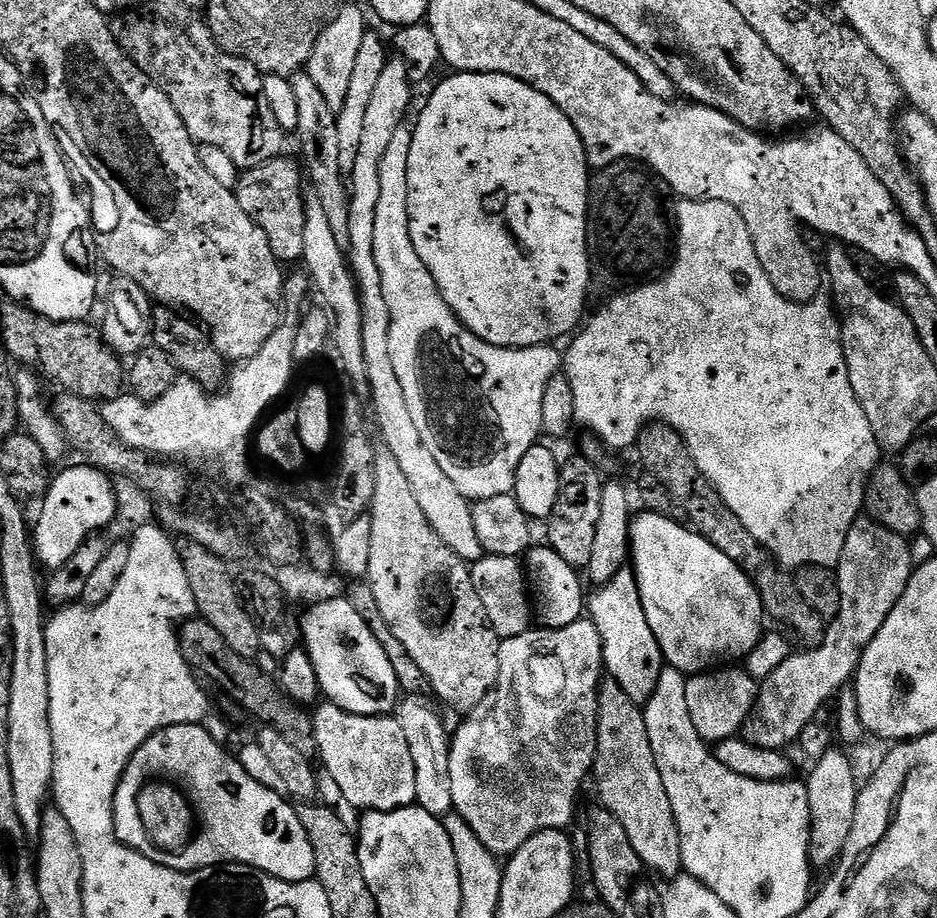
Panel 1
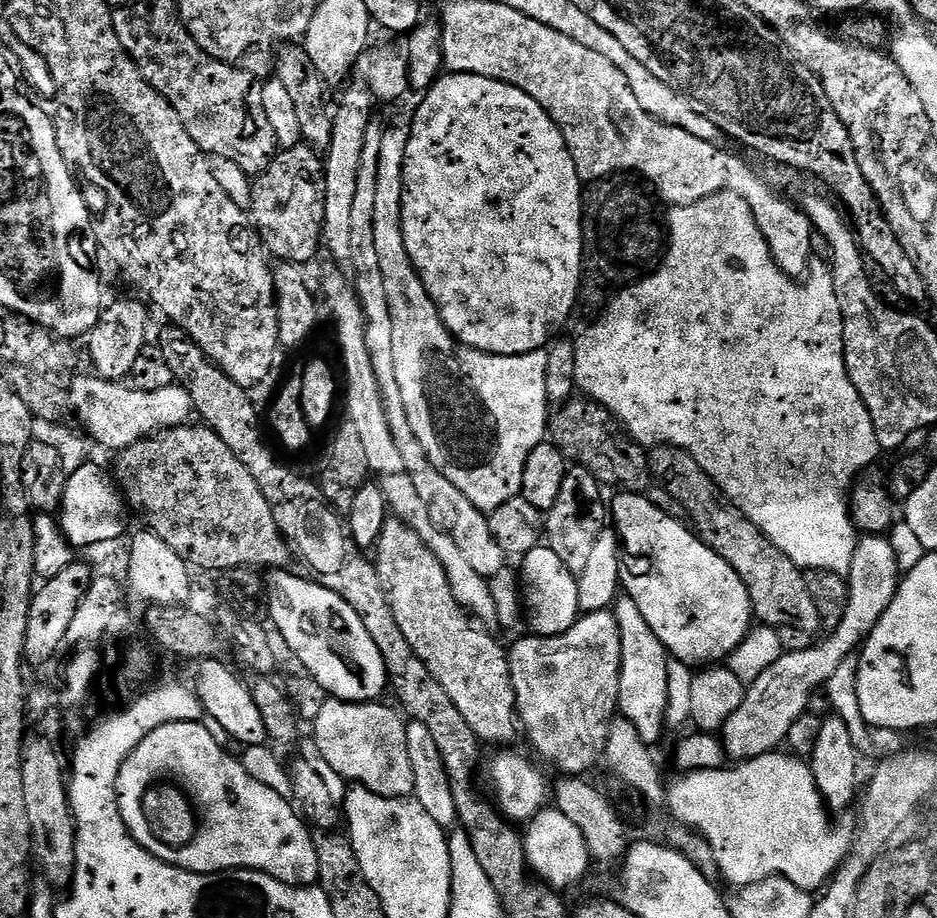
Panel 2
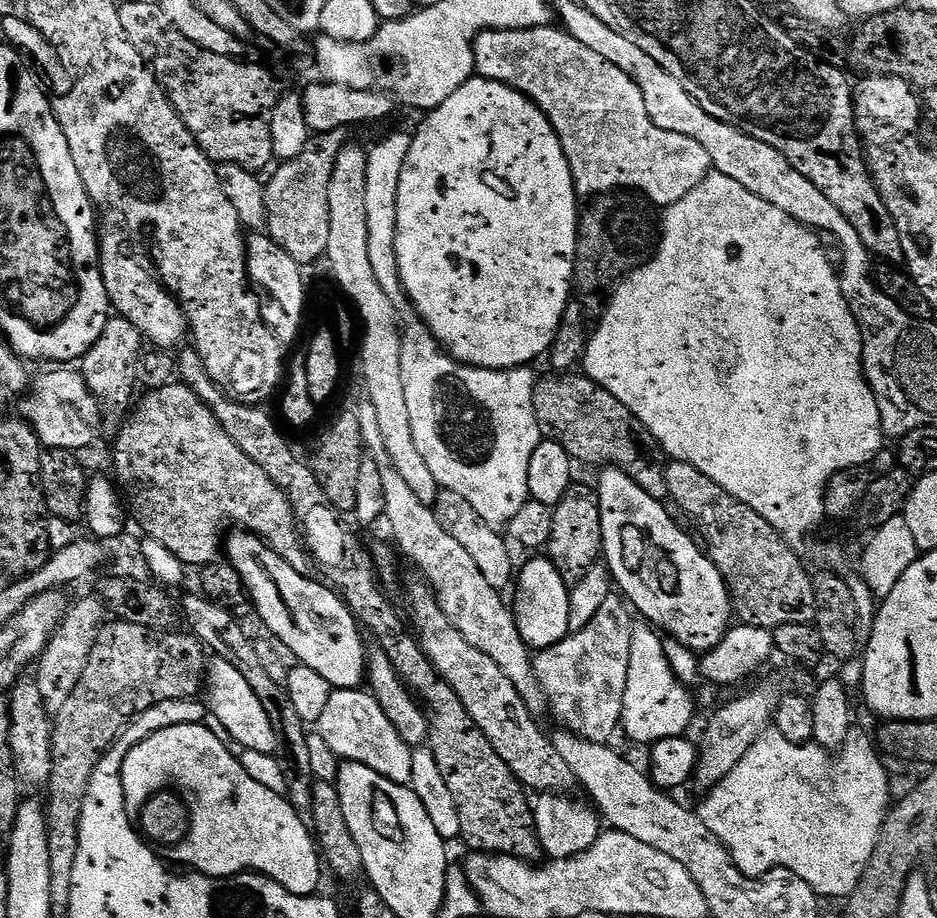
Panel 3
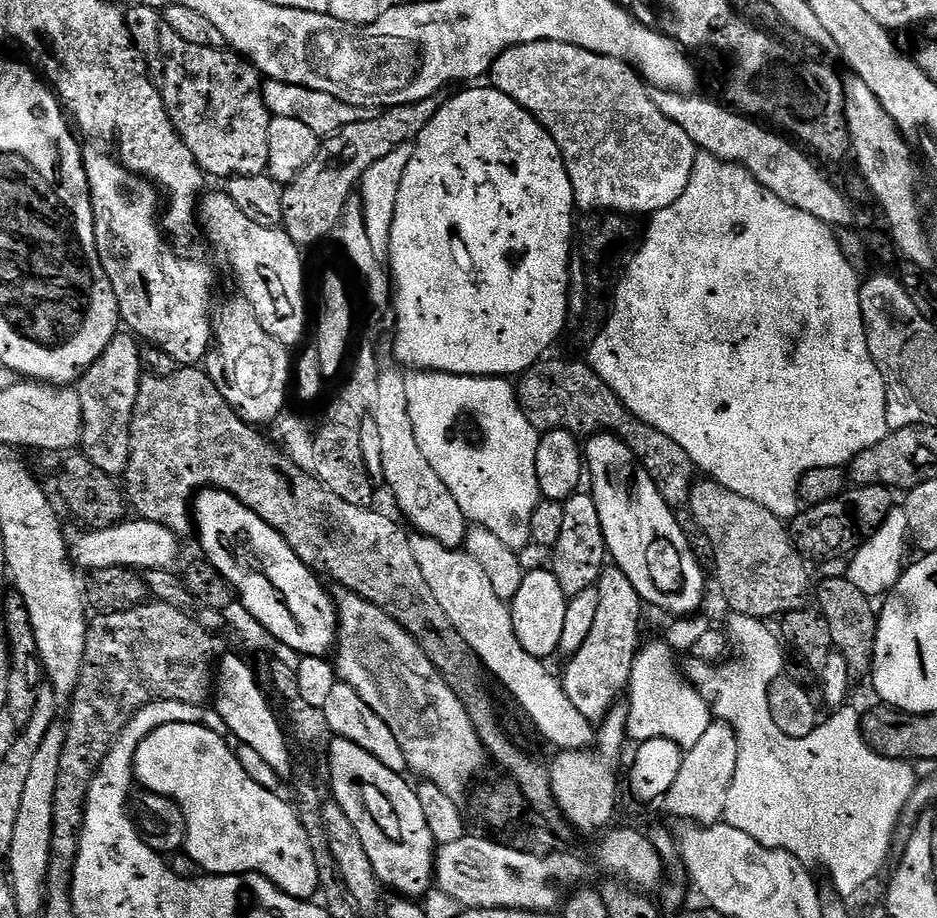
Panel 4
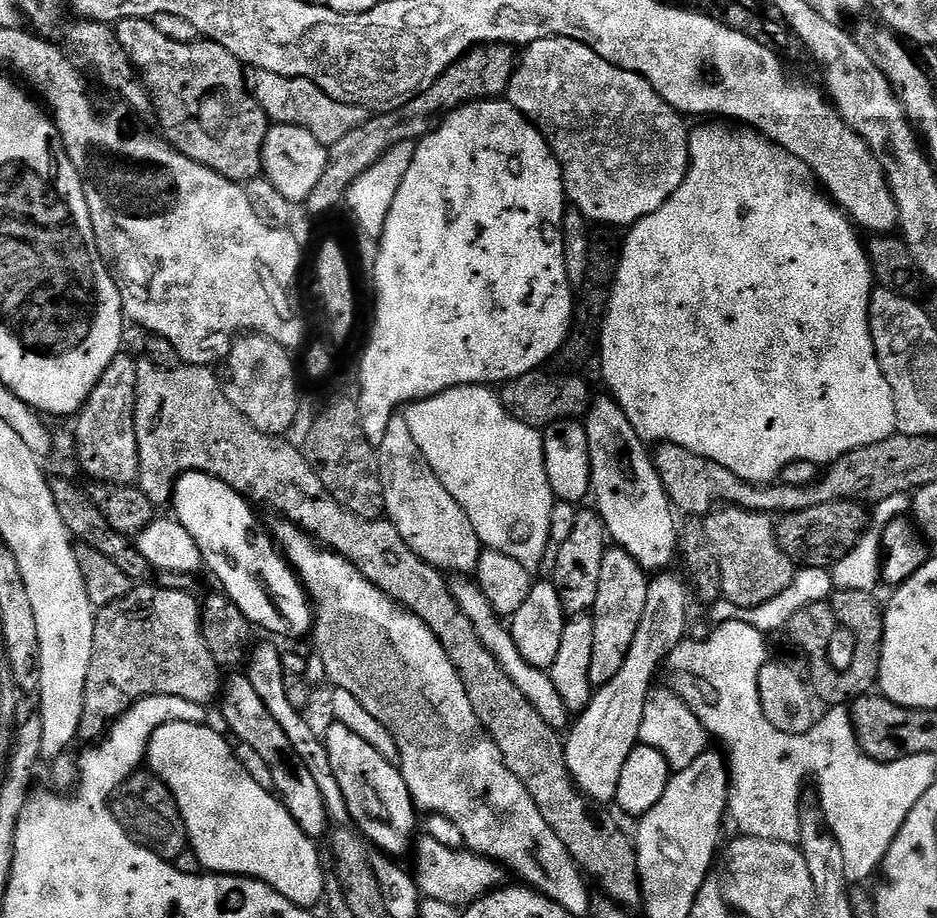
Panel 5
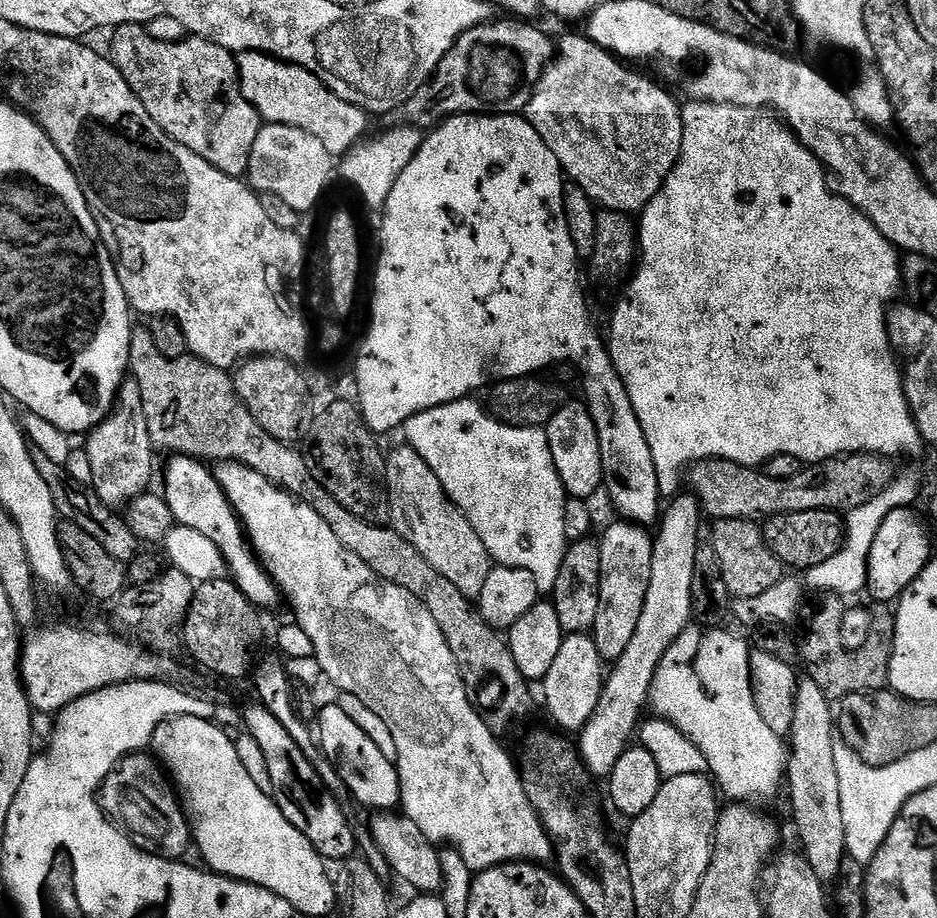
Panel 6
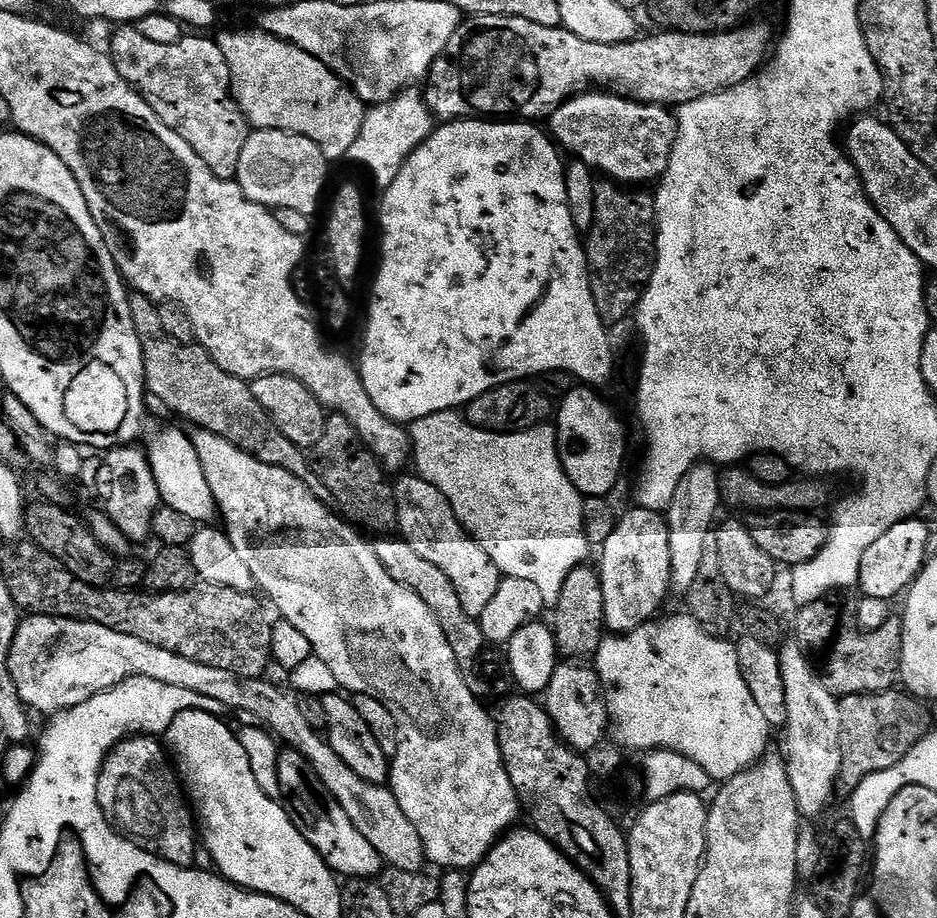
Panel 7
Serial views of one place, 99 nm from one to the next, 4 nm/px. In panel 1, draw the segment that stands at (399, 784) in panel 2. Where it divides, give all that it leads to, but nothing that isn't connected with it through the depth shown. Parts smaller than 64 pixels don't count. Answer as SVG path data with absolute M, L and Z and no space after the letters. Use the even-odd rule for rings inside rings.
M331 702L321 703L316 710L312 716L312 725L316 735L318 760L324 763L329 778L336 783L336 788L346 803L353 804L364 812L393 812L416 804L414 758L410 758L410 742L406 742L406 733L395 715L359 716L342 710Z

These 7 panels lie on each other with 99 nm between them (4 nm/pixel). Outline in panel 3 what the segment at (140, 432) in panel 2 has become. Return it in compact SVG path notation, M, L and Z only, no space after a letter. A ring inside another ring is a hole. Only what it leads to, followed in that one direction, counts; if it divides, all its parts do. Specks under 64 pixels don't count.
M56 366L53 372L37 379L30 391L19 402L19 415L27 420L38 434L41 445L45 449L65 448L68 452L76 452L79 448L90 447L97 443L100 432L100 412L102 405L96 395L86 386L79 371L68 366Z

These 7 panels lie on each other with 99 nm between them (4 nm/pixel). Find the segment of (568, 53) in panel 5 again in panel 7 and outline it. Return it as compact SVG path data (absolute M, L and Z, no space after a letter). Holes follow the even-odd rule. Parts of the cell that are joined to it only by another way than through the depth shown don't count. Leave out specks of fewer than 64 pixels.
M581 90L552 109L546 128L569 157L580 160L593 173L621 186L648 186L644 184L664 175L676 145L676 116L668 112L667 107L639 104L615 92Z

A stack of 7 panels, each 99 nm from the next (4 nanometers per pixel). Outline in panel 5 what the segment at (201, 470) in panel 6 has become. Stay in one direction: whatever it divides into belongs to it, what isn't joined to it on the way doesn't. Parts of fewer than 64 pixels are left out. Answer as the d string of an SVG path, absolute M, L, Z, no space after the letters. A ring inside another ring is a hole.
M187 472L176 481L176 490L172 493L172 504L176 512L175 519L179 520L194 538L198 550L204 558L206 568L216 575L216 580L221 584L223 595L232 599L234 606L246 614L246 618L257 629L265 628L268 632L273 632L273 637L289 636L296 640L299 636L304 636L313 631L314 613L312 602L308 599L308 593L304 591L303 584L291 564L284 559L275 539L266 529L260 525L260 520L256 517L257 509L243 496L237 494L233 488L226 486L218 478L210 474L201 472Z

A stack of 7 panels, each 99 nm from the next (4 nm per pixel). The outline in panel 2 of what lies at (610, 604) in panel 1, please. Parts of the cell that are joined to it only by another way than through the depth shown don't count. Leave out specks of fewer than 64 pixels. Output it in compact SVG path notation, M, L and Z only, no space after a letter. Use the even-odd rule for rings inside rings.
M624 594L614 605L618 634L622 634L622 670L620 671L619 715L634 722L634 730L642 734L642 742L656 746L660 735L666 732L664 715L667 708L667 662L668 651L658 642L658 634L650 630L650 622L642 618L642 610L634 598Z

